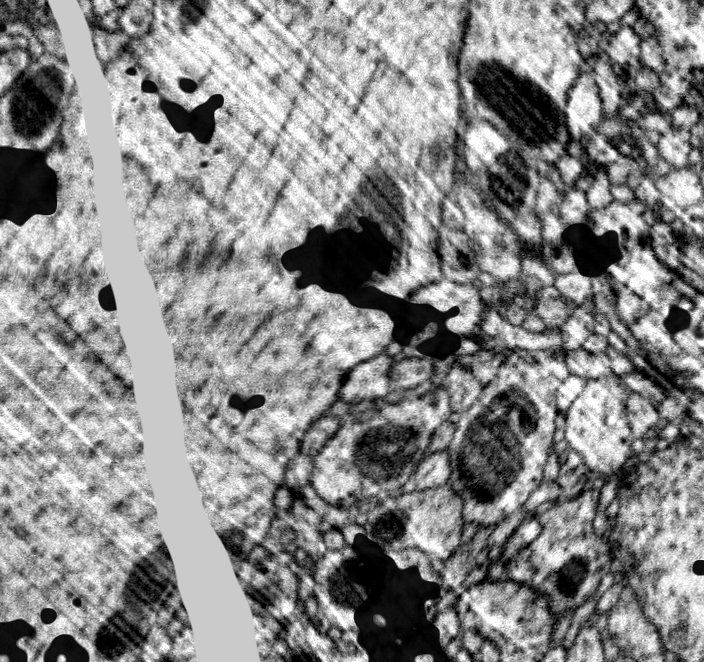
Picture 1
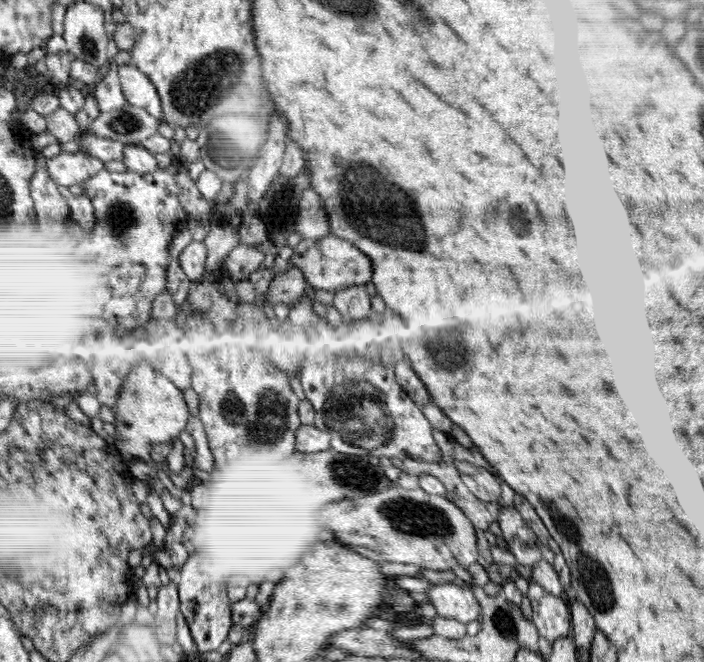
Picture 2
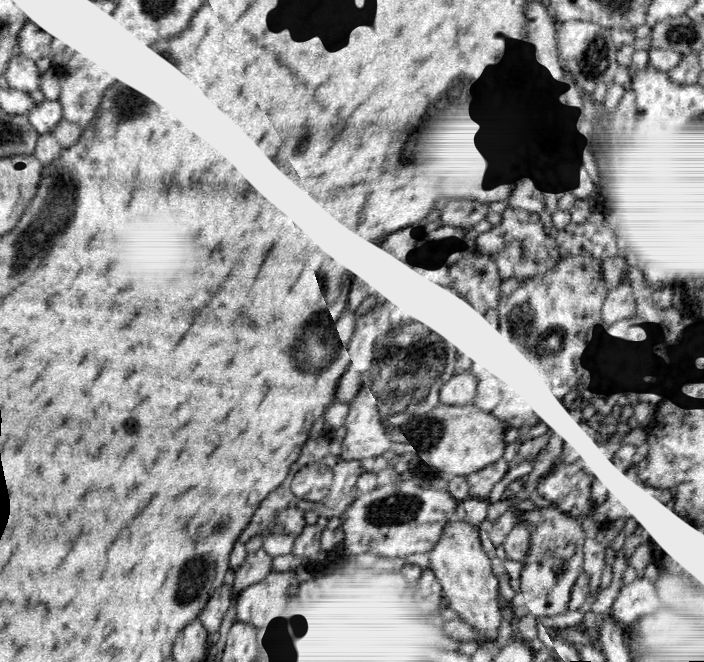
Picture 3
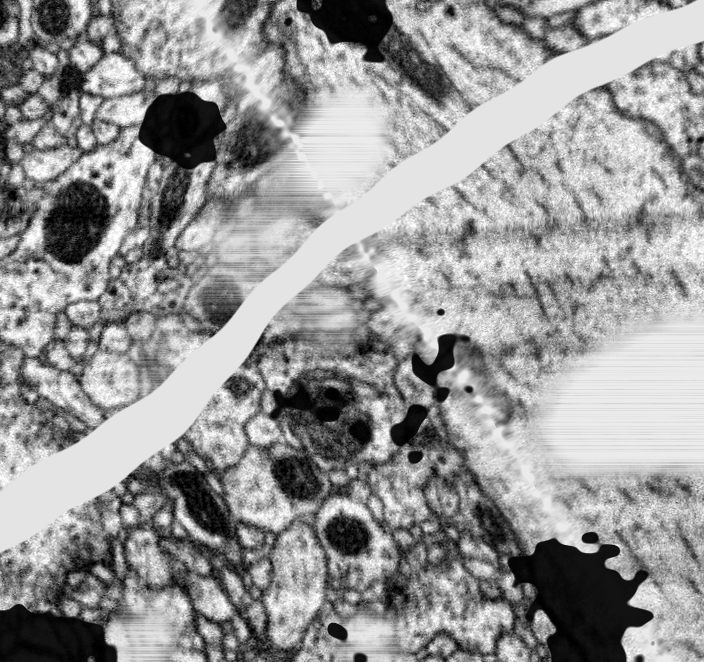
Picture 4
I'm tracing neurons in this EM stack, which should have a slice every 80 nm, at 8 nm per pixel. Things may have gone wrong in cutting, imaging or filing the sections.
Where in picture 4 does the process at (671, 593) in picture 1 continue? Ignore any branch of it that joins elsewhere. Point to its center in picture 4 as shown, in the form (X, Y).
(0, 457)

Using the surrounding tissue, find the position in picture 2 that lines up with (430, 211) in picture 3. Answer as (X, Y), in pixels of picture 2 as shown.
(385, 296)

